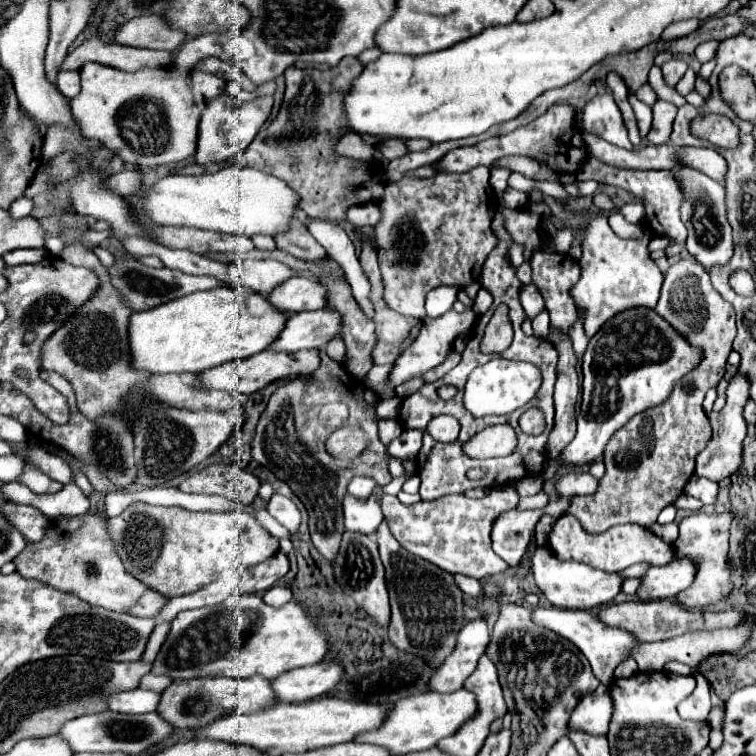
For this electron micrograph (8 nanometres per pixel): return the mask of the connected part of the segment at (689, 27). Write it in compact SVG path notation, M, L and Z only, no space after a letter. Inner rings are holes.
M686 19L686 21L680 21L680 23L672 23L672 25L662 33L662 37L666 37L666 39L684 37L684 35L688 35L688 33L696 31L696 27L698 27L698 25L700 25L700 21L698 21L698 19Z

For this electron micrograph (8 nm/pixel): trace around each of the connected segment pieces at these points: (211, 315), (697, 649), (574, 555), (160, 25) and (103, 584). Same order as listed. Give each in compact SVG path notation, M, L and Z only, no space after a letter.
M216 287L162 303L130 315L128 343L132 369L148 373L200 373L226 361L264 351L282 331L286 315L266 303L264 295Z
M748 619L742 627L738 629L722 629L722 631L694 631L688 635L672 637L666 641L656 641L656 643L642 643L636 649L636 663L640 665L640 671L662 671L664 663L668 661L680 661L690 667L696 667L696 663L702 663L710 655L720 655L720 653L732 653L744 645L744 639L748 639L748 627L752 625L754 619Z
M568 513L556 519L556 523L548 535L548 545L554 551L554 555L562 561L586 563L590 567L596 567L596 569L602 569L608 573L618 573L634 563L648 563L650 567L662 567L674 559L672 547L668 543L664 543L660 537L656 537L646 527L626 523L626 525L610 527L608 531L604 531L600 535L588 535L580 527L578 519L574 515L568 515Z
M160 15L134 17L120 25L114 35L116 45L140 47L140 49L164 49L174 51L186 39L180 31L172 31Z
M88 511L76 517L46 519L48 529L42 541L28 541L26 549L14 559L16 571L24 579L38 579L40 583L46 583L58 591L72 593L90 605L104 607L110 611L128 611L128 607L136 603L136 599L148 589L124 571L124 565L116 553L104 517Z

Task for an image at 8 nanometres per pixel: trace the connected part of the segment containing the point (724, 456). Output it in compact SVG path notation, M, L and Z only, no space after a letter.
M736 371L728 381L724 409L718 413L708 413L708 419L712 423L712 439L708 447L696 457L696 475L708 477L710 481L722 481L724 477L730 477L740 467L742 441L746 437L746 421L742 417L742 409L748 399L750 399L750 379L748 375Z

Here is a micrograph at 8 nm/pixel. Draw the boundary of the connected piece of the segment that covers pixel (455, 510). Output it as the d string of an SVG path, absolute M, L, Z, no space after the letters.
M502 485L492 489L482 499L468 499L466 495L446 495L434 501L418 501L410 507L402 505L394 495L386 495L382 487L376 487L372 491L372 497L380 501L390 533L408 553L422 557L448 573L462 573L474 579L498 575L510 567L508 563L502 563L502 559L494 553L490 533L494 521L502 513L518 507L520 495L514 489Z

